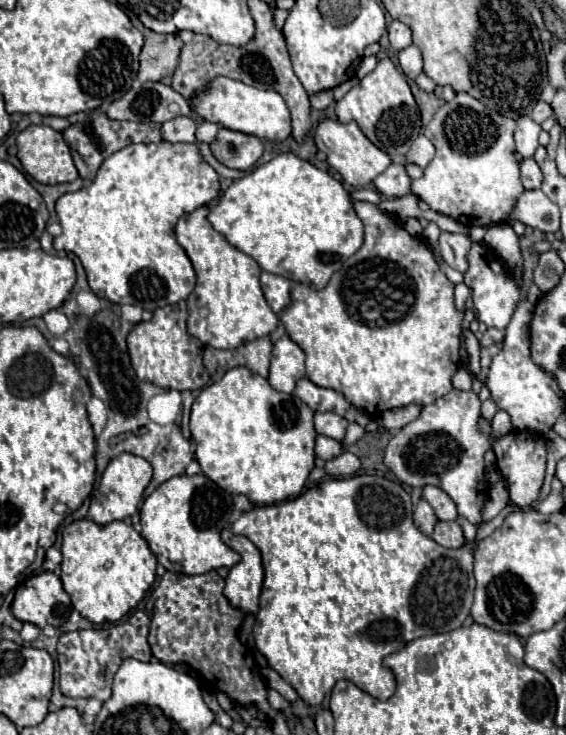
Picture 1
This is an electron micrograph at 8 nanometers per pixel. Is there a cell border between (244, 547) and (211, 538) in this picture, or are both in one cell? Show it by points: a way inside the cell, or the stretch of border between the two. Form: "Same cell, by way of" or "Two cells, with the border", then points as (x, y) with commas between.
Two cells, with the border (230, 528), (226, 528), (221, 533), (221, 537), (229, 547), (232, 547), (241, 555), (239, 563), (230, 568)

